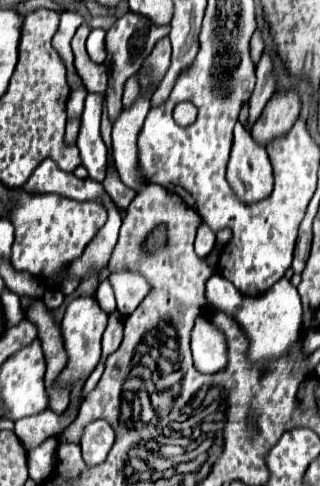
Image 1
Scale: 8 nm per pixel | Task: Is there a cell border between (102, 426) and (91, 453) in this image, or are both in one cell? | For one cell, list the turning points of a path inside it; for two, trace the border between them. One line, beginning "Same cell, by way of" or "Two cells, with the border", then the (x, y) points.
Same cell, by way of (93, 438)

